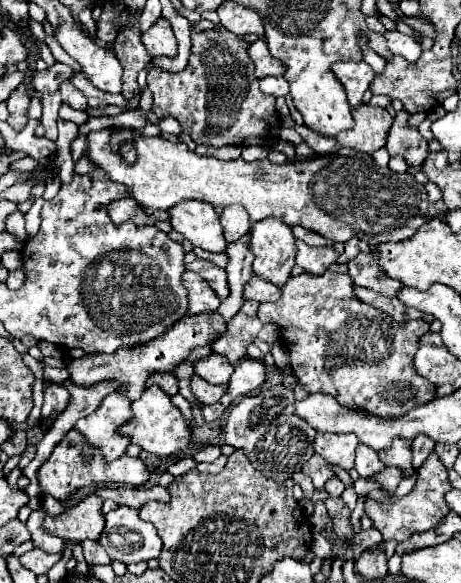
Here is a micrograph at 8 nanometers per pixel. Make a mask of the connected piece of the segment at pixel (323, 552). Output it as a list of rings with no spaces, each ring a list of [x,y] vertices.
[[[320,533],[313,534],[313,539],[311,551],[319,558],[332,559],[332,561],[334,561],[335,555],[332,552],[330,542]]]

